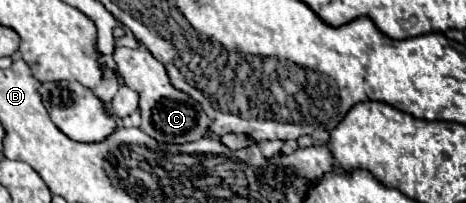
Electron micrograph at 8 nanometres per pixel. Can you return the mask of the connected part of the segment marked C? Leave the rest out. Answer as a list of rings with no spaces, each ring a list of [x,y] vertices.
[[[117,46],[113,52],[113,60],[119,68],[119,74],[125,78],[125,84],[135,92],[139,92],[141,96],[139,106],[141,106],[143,132],[147,132],[157,142],[165,142],[165,144],[185,144],[203,138],[203,132],[209,130],[211,120],[207,118],[207,114],[197,102],[193,102],[187,94],[171,86],[163,64],[157,62],[147,48],[131,50],[131,48]]]

